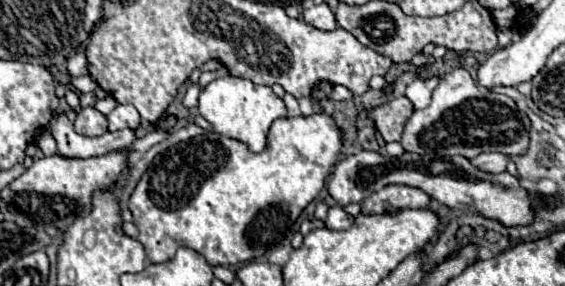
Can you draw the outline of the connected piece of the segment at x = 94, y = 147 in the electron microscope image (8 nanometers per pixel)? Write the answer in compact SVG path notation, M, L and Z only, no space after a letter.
M56 114L46 130L56 138L58 142L58 154L64 158L92 158L92 156L104 156L112 150L130 146L136 136L134 130L124 128L118 132L106 132L98 138L82 136L74 130L74 124L68 120L66 114Z

